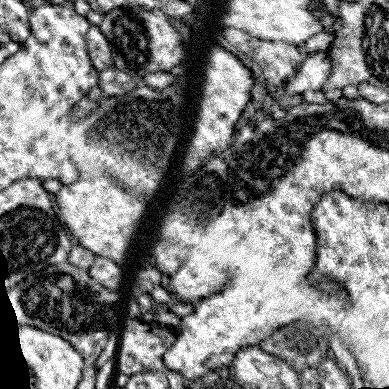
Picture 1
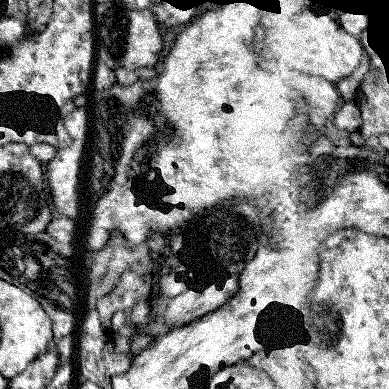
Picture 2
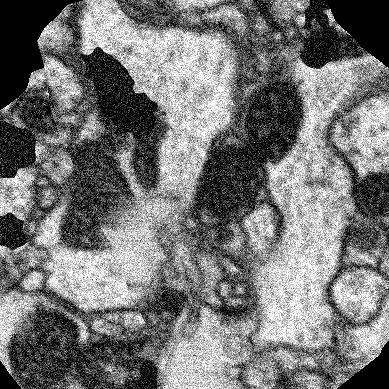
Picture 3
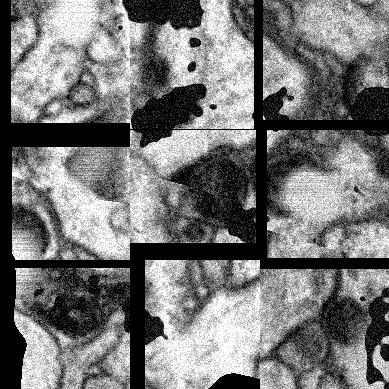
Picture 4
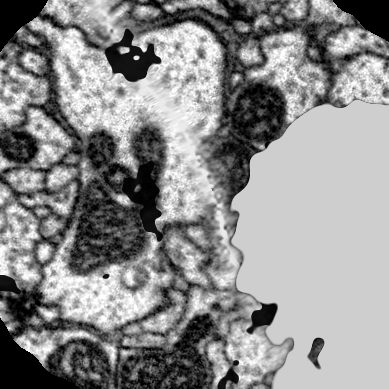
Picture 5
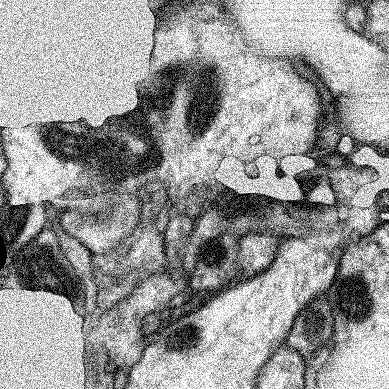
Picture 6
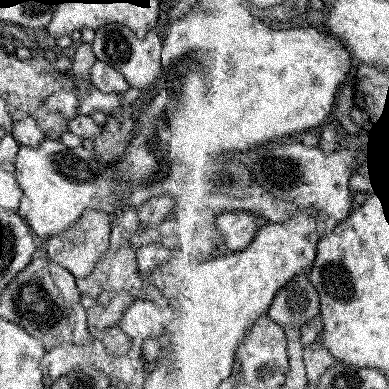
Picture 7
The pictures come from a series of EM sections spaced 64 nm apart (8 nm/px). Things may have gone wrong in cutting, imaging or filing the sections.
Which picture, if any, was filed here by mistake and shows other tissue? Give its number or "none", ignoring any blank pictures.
none

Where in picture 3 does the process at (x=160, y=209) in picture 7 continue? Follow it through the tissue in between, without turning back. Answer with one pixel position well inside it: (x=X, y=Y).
(x=181, y=249)

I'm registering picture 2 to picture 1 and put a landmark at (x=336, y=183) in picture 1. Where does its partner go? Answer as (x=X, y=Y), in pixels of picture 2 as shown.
(x=361, y=218)

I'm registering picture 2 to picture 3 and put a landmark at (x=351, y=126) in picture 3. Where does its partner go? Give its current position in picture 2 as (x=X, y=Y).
(x=346, y=248)

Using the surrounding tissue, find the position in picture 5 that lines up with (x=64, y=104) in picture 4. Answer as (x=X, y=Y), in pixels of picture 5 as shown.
(x=46, y=245)

